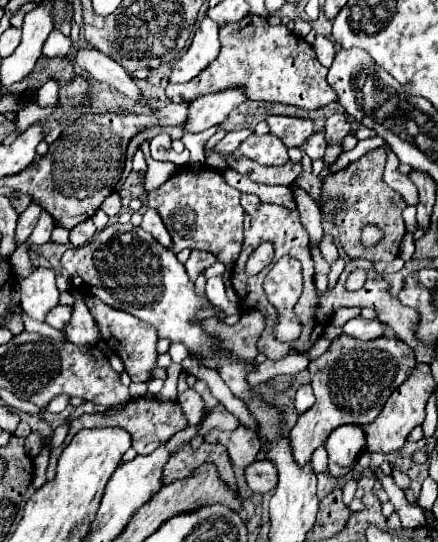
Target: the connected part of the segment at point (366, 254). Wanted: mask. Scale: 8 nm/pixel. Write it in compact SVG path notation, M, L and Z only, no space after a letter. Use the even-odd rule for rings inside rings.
M378 147L378 149L368 151L358 161L350 163L346 169L320 177L322 213L338 229L340 243L350 259L392 261L394 257L398 257L400 241L406 235L406 225L402 219L402 211L406 209L406 203L402 201L402 197L396 191L392 191L384 183L384 179L382 179L384 163L386 163L386 151L382 147ZM366 223L376 223L384 229L384 237L376 247L364 247L360 243L360 227Z

